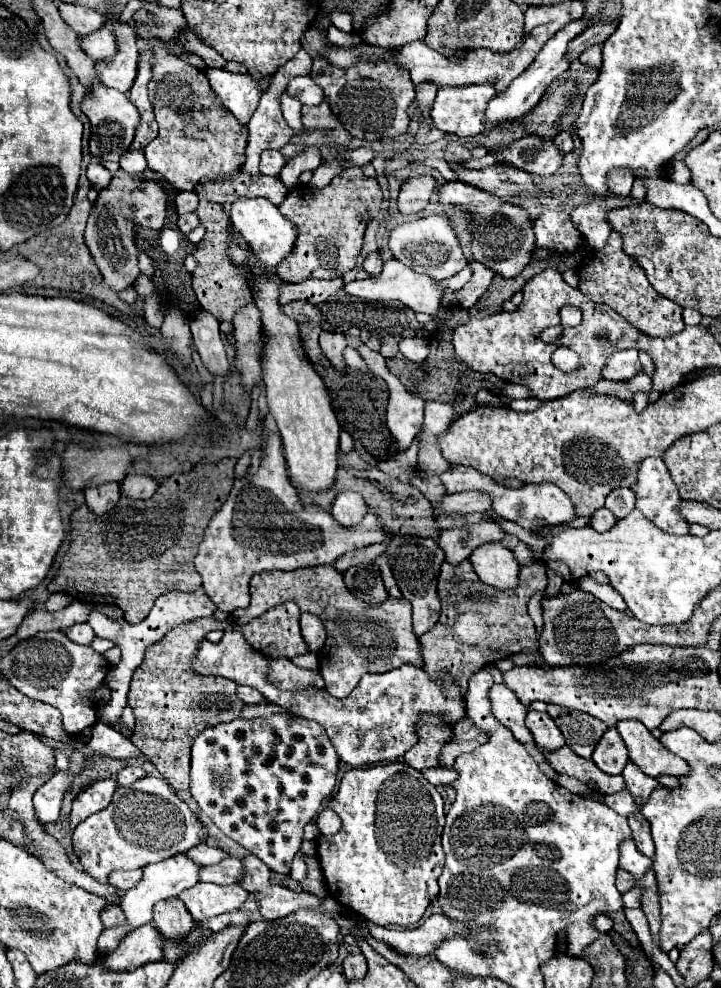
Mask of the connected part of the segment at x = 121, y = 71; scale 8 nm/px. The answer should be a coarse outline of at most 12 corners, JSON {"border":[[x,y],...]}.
{"border":[[106,14],[116,58],[96,62],[98,80],[126,94],[134,84],[140,44],[136,26]]}

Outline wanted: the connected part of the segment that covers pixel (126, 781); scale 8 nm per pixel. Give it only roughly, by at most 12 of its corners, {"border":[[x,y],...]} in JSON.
{"border":[[124,766],[118,772],[118,786],[130,786],[144,778],[140,766]]}

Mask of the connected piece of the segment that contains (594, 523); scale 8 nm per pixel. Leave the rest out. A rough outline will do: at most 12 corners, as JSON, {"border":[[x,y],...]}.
{"border":[[600,508],[590,516],[590,526],[606,532],[616,524],[608,508]]}

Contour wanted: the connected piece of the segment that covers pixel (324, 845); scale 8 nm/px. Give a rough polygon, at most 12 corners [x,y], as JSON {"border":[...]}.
{"border":[[350,768],[318,836],[330,896],[420,922],[444,868],[438,790]]}

